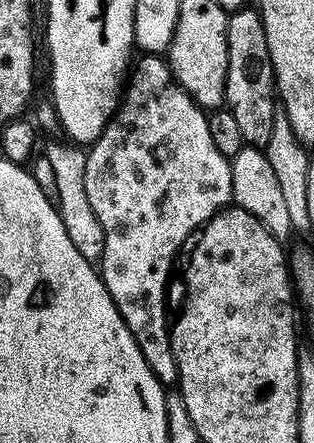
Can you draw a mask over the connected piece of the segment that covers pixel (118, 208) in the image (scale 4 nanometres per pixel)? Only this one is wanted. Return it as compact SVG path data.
M142 54L140 58L138 63L136 60L132 64L116 115L88 148L86 189L87 198L106 237L99 260L99 274L107 293L115 301L127 329L131 329L139 345L139 353L143 353L143 361L147 361L151 373L155 373L161 384L173 385L177 382L177 366L169 340L171 315L165 312L169 270L173 267L177 250L185 242L188 244L191 236L200 232L208 219L230 206L233 165L226 155L215 149L208 114L178 85L168 62L161 55Z

